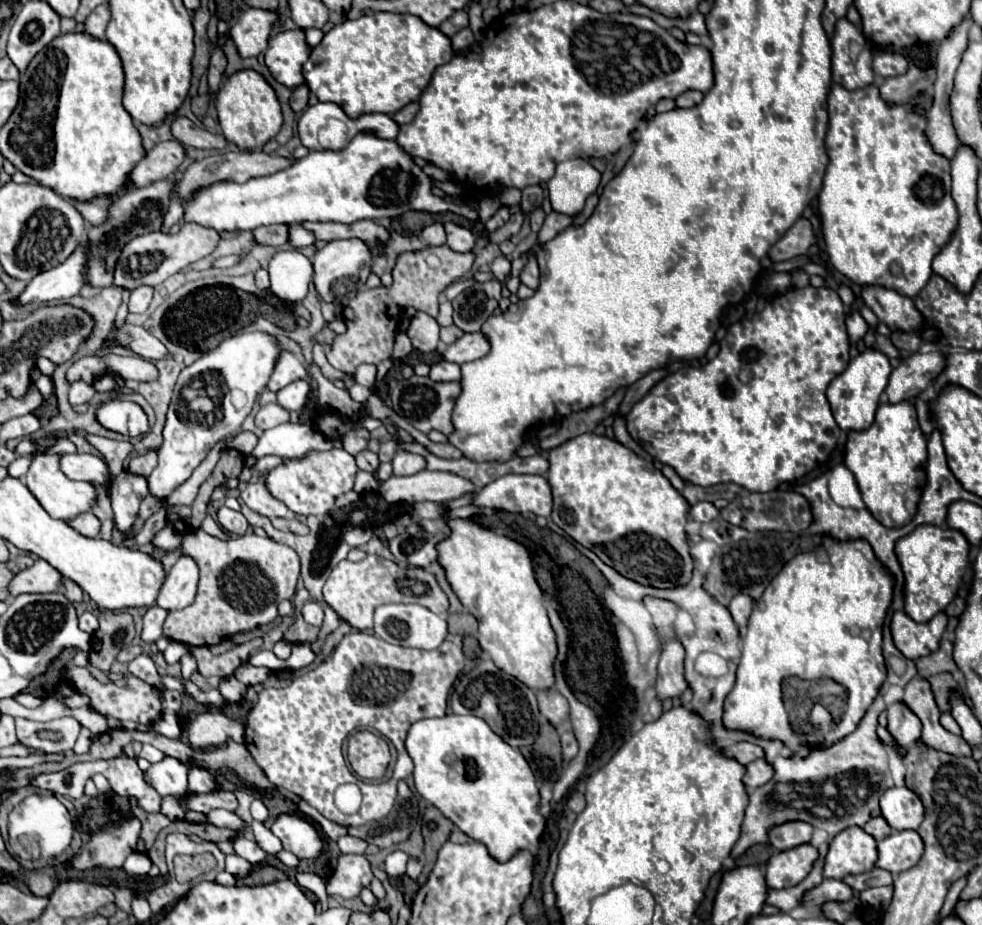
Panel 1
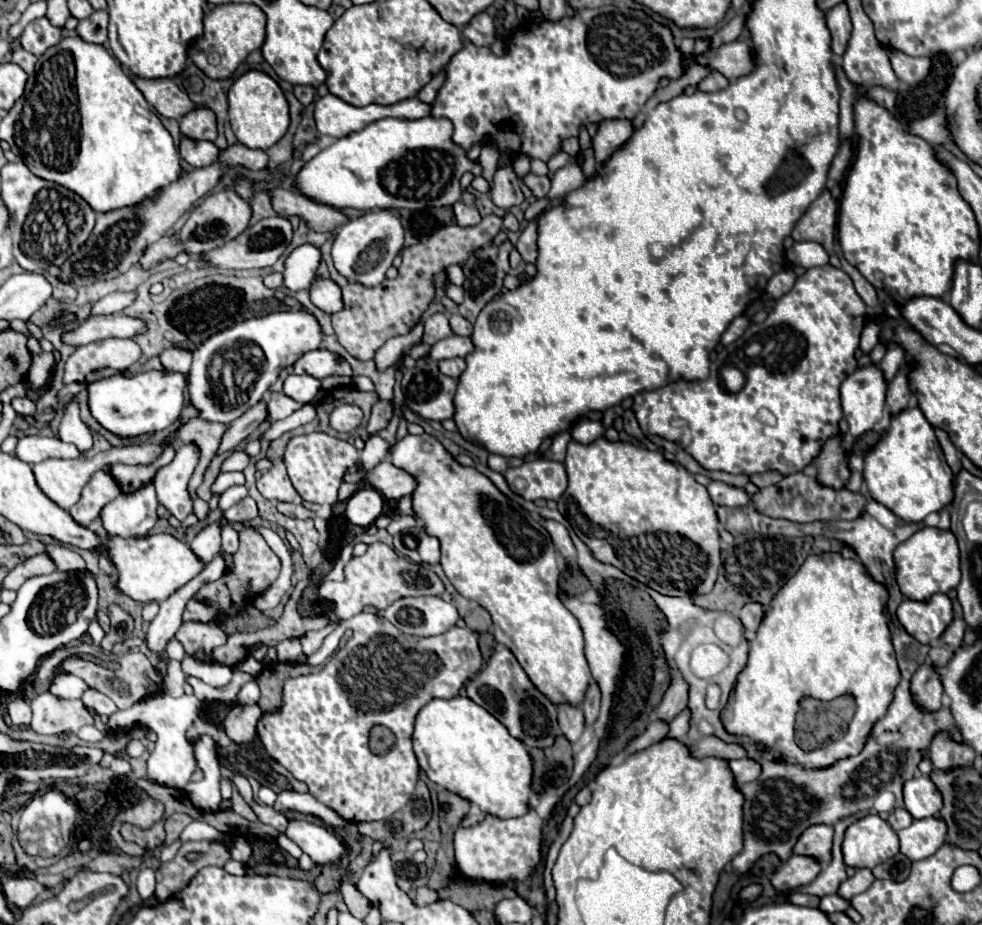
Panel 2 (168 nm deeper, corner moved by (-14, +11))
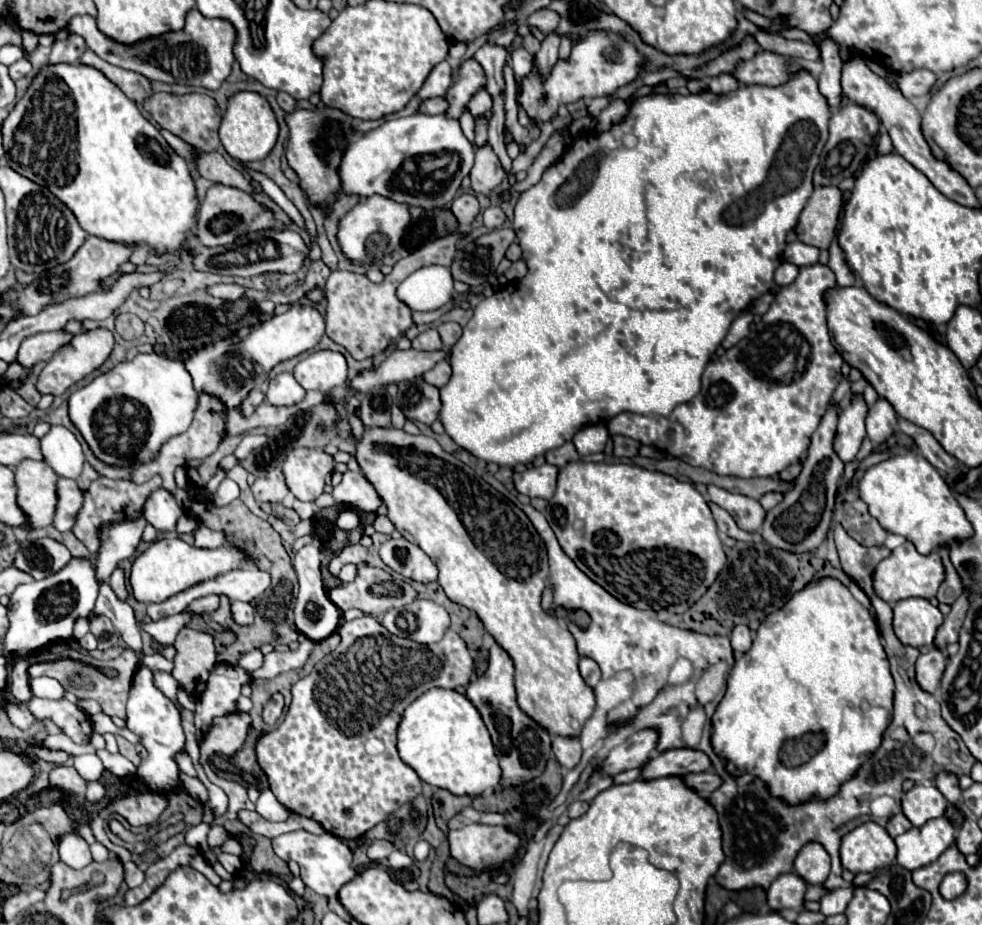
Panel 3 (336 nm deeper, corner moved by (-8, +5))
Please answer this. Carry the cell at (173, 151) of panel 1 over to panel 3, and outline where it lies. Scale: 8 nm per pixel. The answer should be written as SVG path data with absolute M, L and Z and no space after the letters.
M154 92L148 98L144 98L142 106L146 112L150 112L150 116L162 128L180 136L188 144L192 144L204 152L212 152L212 150L220 148L218 126L222 120L222 110L218 108L216 100L210 98L208 94L182 94L182 96L178 96L178 94L168 94L168 92Z

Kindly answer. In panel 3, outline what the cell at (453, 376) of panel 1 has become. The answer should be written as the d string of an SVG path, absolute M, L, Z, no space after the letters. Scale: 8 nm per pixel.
M440 360L440 362L436 362L436 364L434 364L434 368L430 368L428 372L424 372L424 374L422 374L422 378L424 378L424 382L428 382L428 384L432 384L432 386L440 388L440 386L444 386L444 384L448 382L450 374L452 374L450 364L448 364L446 360Z

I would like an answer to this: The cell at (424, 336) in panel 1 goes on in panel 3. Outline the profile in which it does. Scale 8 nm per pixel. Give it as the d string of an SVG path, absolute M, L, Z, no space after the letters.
M430 328L422 334L418 334L414 340L412 340L412 348L414 350L422 350L422 352L432 352L432 350L442 350L442 340L440 340L440 334Z

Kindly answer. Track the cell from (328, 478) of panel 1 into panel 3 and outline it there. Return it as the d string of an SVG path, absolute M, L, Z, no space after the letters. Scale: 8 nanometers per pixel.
M308 448L292 450L282 466L288 488L298 500L304 502L312 502L324 492L332 468L334 460L330 454Z

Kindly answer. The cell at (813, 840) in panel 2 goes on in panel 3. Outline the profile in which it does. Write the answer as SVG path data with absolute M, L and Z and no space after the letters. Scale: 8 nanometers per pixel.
M816 842L806 844L804 850L800 850L800 854L794 862L794 872L806 884L822 884L828 878L828 872L830 872L828 852Z

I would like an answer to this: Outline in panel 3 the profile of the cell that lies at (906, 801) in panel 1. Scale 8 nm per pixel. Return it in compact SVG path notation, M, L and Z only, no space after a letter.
M916 784L902 798L902 812L914 826L926 824L930 818L938 818L946 812L946 798L940 794L936 786Z

